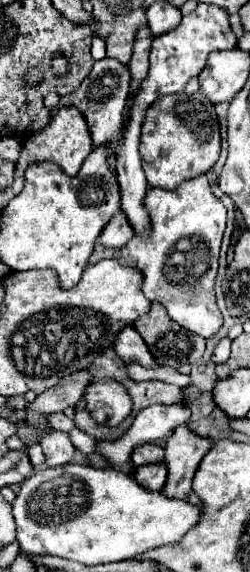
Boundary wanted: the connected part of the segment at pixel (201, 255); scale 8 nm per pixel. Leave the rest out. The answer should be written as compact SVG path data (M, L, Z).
M205 174L183 182L175 190L149 188L143 206L151 220L151 234L147 238L133 236L117 252L117 262L137 268L143 274L141 292L151 302L163 304L171 320L203 338L213 336L223 324L213 286L225 232L225 206L211 194Z

